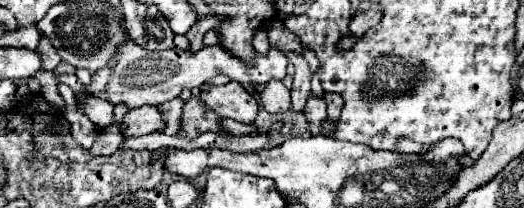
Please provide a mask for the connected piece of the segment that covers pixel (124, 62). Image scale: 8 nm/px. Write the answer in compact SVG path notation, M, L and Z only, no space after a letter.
M128 38L124 40L124 44L120 44L120 48L116 48L116 54L118 54L116 64L114 64L114 60L110 60L110 64L106 64L104 68L100 68L98 72L92 74L92 82L84 86L84 94L108 100L114 106L124 104L124 106L128 106L128 110L140 108L144 104L156 106L156 104L170 102L170 100L178 98L184 88L202 86L204 82L212 80L218 74L224 74L224 76L240 82L242 86L246 86L246 90L250 90L252 84L284 80L286 64L288 64L288 58L282 52L272 50L272 48L270 48L268 56L256 54L254 66L248 68L242 60L234 58L230 52L226 52L218 44L210 46L210 48L202 48L196 54L184 52L180 48L152 52L152 50L140 48L138 44L134 44Z

